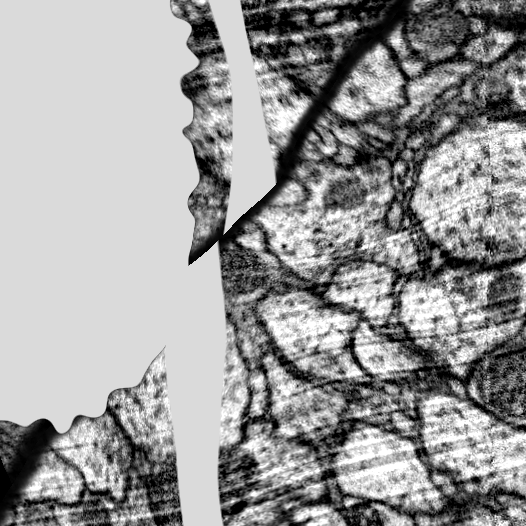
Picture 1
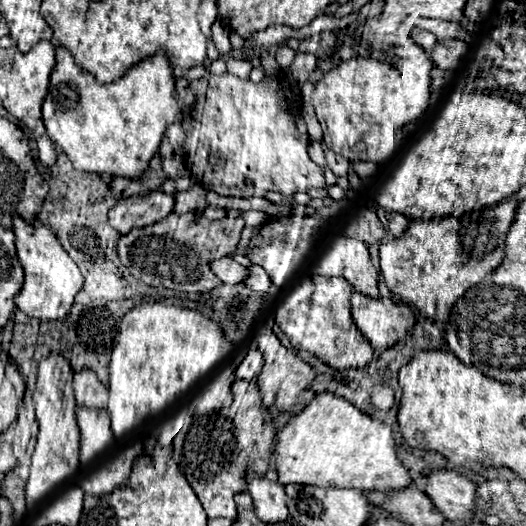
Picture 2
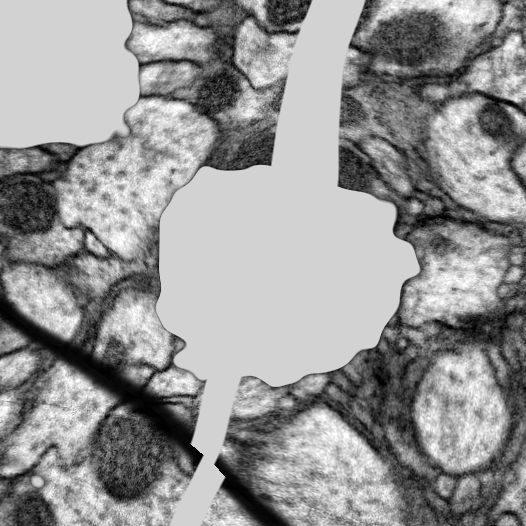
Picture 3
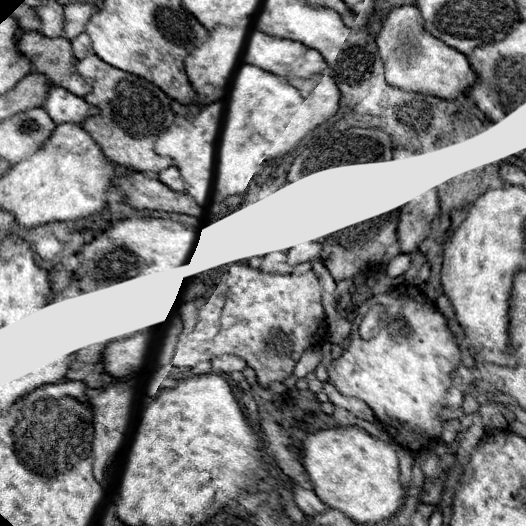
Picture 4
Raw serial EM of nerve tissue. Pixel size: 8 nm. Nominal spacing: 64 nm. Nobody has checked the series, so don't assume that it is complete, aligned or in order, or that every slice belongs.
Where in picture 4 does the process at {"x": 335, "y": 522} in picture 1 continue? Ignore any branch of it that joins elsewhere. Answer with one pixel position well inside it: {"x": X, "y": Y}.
{"x": 62, "y": 106}

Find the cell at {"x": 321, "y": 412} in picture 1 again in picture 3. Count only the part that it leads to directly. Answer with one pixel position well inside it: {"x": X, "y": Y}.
{"x": 88, "y": 277}

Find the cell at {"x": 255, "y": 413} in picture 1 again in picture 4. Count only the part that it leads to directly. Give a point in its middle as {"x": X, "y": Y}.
{"x": 171, "y": 177}

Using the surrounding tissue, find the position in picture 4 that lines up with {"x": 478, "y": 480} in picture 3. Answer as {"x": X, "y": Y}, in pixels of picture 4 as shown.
{"x": 345, "y": 524}

